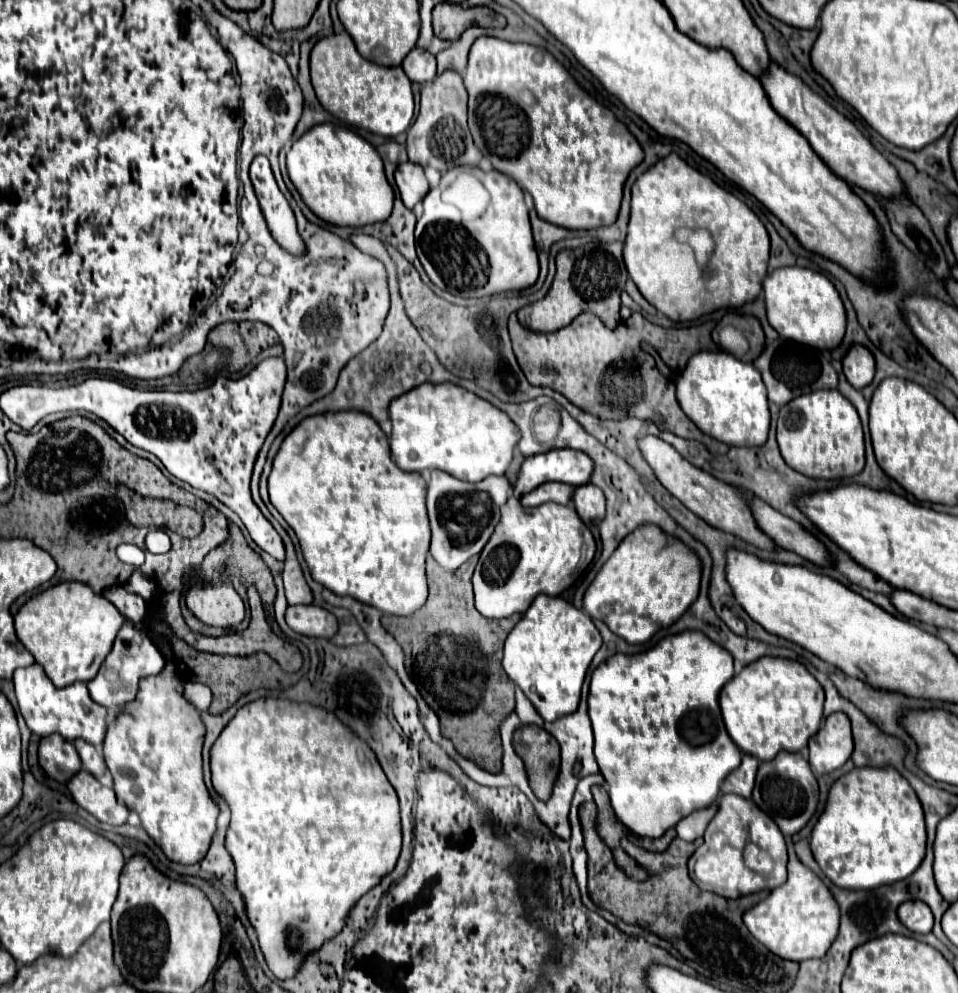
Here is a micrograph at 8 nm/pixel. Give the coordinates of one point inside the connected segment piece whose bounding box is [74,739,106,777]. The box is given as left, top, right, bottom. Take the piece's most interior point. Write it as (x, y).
(92, 759)

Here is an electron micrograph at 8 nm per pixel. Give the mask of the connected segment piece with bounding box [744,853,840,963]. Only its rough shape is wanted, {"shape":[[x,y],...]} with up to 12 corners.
{"shape":[[792,853],[788,881],[744,913],[772,953],[820,959],[840,927],[822,879]]}

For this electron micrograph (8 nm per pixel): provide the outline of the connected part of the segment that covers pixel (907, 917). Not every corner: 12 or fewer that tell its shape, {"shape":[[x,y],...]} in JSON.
{"shape":[[906,901],[900,921],[914,933],[930,933],[934,925],[926,903]]}

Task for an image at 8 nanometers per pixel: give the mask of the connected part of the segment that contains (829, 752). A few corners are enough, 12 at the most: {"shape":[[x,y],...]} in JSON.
{"shape":[[846,713],[824,717],[808,741],[816,775],[832,773],[852,755]]}

